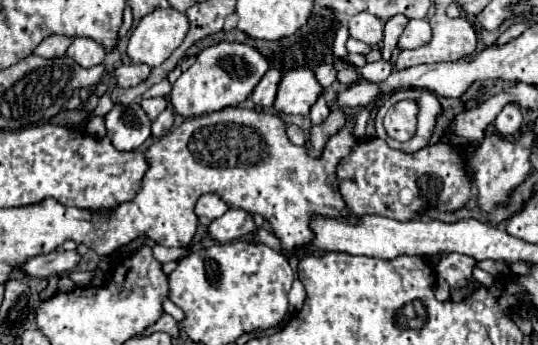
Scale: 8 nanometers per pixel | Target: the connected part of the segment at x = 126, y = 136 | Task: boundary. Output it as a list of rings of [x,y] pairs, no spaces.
[[[137,102],[129,106],[115,104],[105,116],[105,126],[117,150],[137,150],[151,136],[151,120]]]

